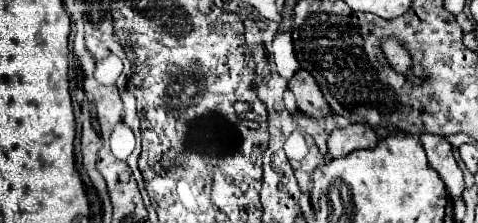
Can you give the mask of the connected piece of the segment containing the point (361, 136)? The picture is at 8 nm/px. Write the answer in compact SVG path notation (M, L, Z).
M347 125L343 129L335 129L327 141L329 155L333 159L349 155L357 149L377 147L377 143L379 143L379 137L369 125Z

